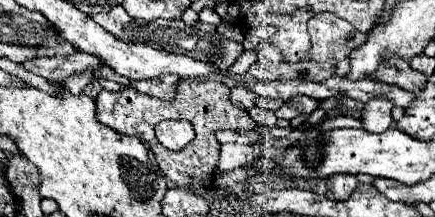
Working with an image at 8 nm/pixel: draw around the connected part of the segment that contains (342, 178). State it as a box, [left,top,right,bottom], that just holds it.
[327,174,357,200]

